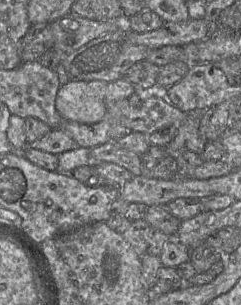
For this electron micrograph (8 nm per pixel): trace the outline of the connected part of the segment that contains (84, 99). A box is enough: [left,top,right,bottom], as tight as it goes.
[56,80,108,124]

